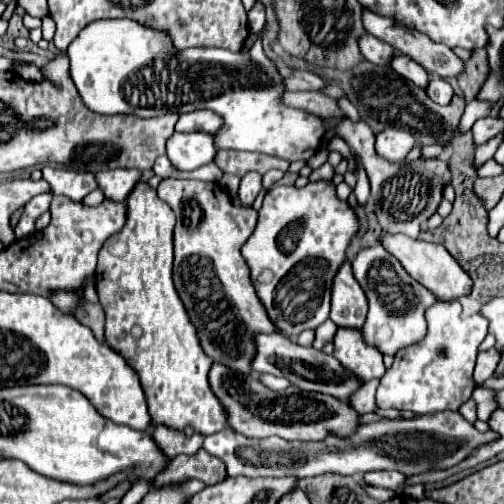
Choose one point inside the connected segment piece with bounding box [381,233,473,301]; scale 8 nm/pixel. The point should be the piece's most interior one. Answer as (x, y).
(428, 263)

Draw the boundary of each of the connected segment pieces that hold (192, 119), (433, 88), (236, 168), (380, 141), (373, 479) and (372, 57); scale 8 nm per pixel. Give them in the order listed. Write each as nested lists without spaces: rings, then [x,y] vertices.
[[[191,111],[179,115],[175,131],[209,131],[217,133],[221,125],[221,117],[213,111]]]
[[[433,77],[433,81],[429,83],[429,89],[427,89],[427,95],[439,105],[449,105],[453,99],[453,87],[445,79]]]
[[[229,151],[229,155],[217,155],[215,163],[225,173],[233,173],[237,177],[243,177],[243,173],[247,171],[257,171],[257,173],[265,173],[269,169],[287,171],[289,167],[289,161],[279,157],[271,157],[265,153],[239,153],[239,151]]]
[[[389,127],[377,135],[375,151],[383,159],[387,159],[391,163],[399,163],[411,151],[413,141],[415,141],[413,135],[409,131],[405,131],[405,128]]]
[[[371,471],[365,473],[363,481],[367,485],[375,485],[375,487],[385,487],[385,489],[397,489],[405,483],[405,475],[399,471]]]
[[[365,35],[361,39],[361,53],[369,63],[375,65],[389,65],[391,59],[395,57],[395,49],[383,41],[379,41],[373,35]]]

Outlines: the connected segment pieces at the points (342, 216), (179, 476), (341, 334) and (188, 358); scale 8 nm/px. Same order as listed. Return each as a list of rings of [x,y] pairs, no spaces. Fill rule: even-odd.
[[[315,181],[307,183],[305,187],[295,185],[275,185],[269,189],[269,193],[263,199],[263,207],[259,211],[259,221],[253,231],[253,235],[243,245],[241,253],[245,261],[251,265],[251,277],[257,289],[257,295],[261,297],[271,321],[275,321],[277,329],[289,339],[295,339],[305,329],[315,329],[329,317],[329,301],[331,301],[331,289],[333,279],[341,265],[347,261],[347,247],[351,239],[357,235],[361,223],[357,213],[351,209],[351,205],[337,197],[333,181]]]
[[[201,447],[195,455],[177,455],[171,461],[171,469],[165,469],[157,479],[157,487],[179,483],[183,479],[199,479],[205,485],[215,485],[225,477],[225,463]]]
[[[337,327],[335,333],[335,357],[345,365],[353,375],[369,381],[373,377],[381,379],[385,373],[383,357],[377,347],[369,345],[361,333],[361,329],[353,327]]]
[[[137,183],[135,191],[127,201],[129,213],[125,227],[111,235],[99,251],[99,263],[95,269],[95,289],[99,293],[99,303],[105,311],[105,339],[111,349],[119,351],[129,365],[137,371],[153,425],[165,423],[173,429],[183,429],[185,425],[193,425],[195,431],[209,435],[227,427],[227,411],[209,385],[209,369],[211,361],[201,353],[201,345],[197,345],[197,333],[193,325],[189,325],[189,317],[177,291],[171,281],[173,267],[173,227],[176,216],[173,209],[161,201],[147,183]]]

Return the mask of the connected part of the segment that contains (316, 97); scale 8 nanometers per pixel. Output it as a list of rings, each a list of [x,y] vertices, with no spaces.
[[[285,91],[281,99],[283,99],[285,105],[297,107],[297,109],[305,109],[305,111],[309,111],[313,115],[319,115],[319,117],[325,117],[325,115],[339,117],[339,115],[343,115],[339,111],[339,107],[335,105],[335,101],[333,99],[325,99],[325,95],[319,93],[319,91],[301,91],[301,93]]]

